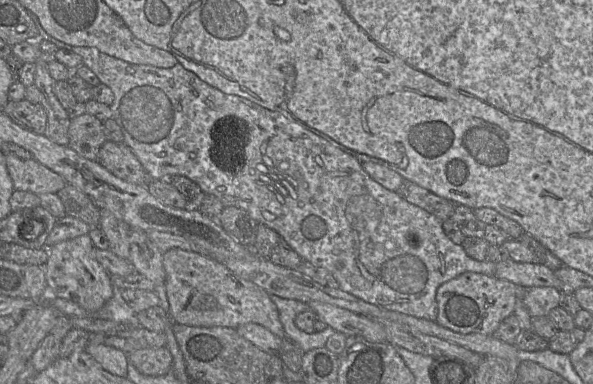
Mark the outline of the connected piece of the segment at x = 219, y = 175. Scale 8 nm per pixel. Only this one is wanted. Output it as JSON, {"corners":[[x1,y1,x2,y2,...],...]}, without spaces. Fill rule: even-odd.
{"corners":[[73,47,83,64,90,68,102,84,107,85,114,94,112,119,122,130,123,142,133,151,150,180,170,179,173,176,185,176,195,182,203,193,214,195,224,207,235,206,245,210,258,223,276,231,287,244,302,258,315,266,327,269,339,283,339,288,368,303,384,309,398,311,417,318,435,321,438,314,436,292,443,283,465,273,475,272,494,276,496,263,477,261,467,255,462,245,455,244,443,230,443,221,426,210,409,203,397,192,388,190,374,181,362,168,362,162,355,156,342,150,344,146,334,141,327,141,316,134,318,130,302,125,298,121,279,112,273,112,246,98,225,94,201,80,196,74,185,69,179,62,171,68,159,68,151,65,132,64,99,51,94,47]]}

